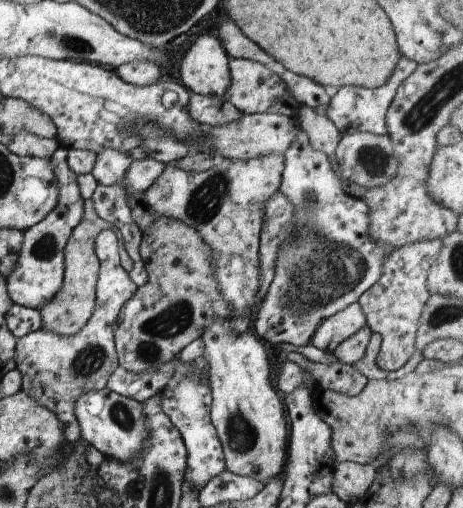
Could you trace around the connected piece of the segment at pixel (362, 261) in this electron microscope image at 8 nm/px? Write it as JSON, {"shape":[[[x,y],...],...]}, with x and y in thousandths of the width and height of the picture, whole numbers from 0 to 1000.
{"shape":[[[644,254],[631,281],[611,301],[613,335],[600,376],[633,406],[631,441],[635,472],[611,480],[596,502],[594,535],[581,555],[577,573],[557,596],[542,628],[542,652],[577,675],[624,675],[650,683],[667,675],[680,646],[721,616],[737,612],[810,557],[823,541],[829,502],[849,488],[803,476],[793,459],[795,407],[778,390],[756,386],[741,376],[728,341],[713,327],[708,307],[695,297],[678,295],[665,266]]]}

